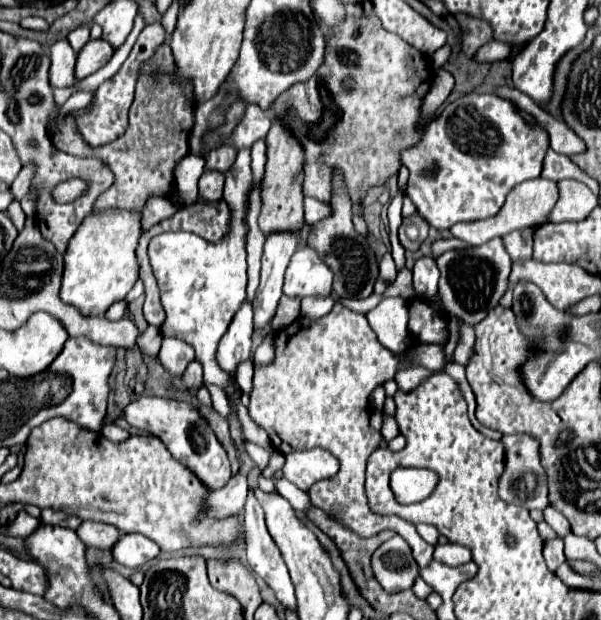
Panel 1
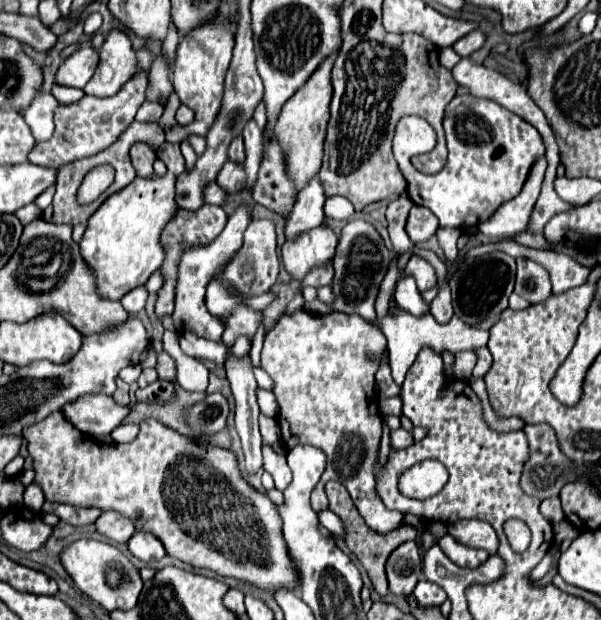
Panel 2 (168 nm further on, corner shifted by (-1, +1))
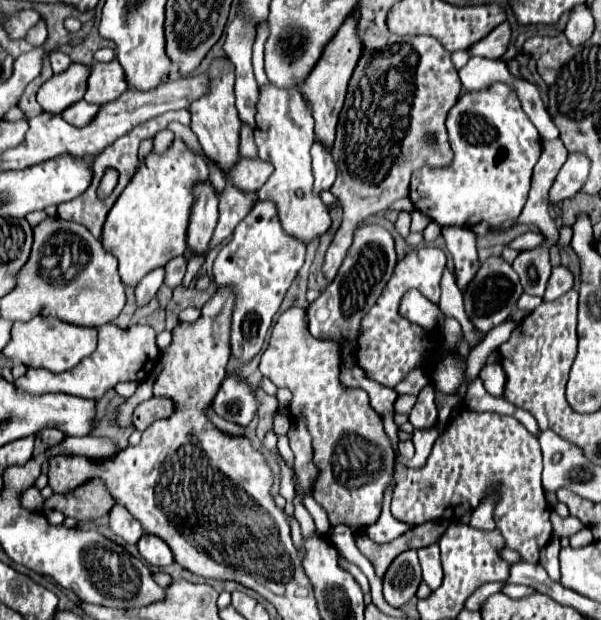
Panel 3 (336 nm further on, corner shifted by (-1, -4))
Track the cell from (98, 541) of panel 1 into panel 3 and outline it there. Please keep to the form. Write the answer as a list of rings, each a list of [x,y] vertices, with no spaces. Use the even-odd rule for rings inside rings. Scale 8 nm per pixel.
[[[114,505],[110,511],[110,529],[112,533],[120,535],[126,543],[138,543],[138,539],[142,537],[142,525],[120,505]]]

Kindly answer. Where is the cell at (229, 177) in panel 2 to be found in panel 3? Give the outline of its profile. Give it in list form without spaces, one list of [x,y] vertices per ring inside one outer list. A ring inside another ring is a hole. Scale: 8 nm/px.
[[[240,159],[228,171],[228,179],[240,191],[250,193],[250,191],[258,191],[258,187],[264,185],[270,173],[272,173],[272,167],[268,167],[268,163],[260,163],[260,159]]]

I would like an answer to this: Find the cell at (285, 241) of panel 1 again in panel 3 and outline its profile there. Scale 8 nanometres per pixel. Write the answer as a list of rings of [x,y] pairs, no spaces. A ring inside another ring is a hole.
[[[314,143],[312,147],[312,173],[314,173],[314,187],[312,187],[314,195],[328,191],[336,179],[336,165],[332,161],[332,155],[320,143]]]

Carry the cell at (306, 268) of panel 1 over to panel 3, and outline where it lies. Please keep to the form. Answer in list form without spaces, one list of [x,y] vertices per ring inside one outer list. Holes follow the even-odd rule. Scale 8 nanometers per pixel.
[[[266,85],[260,91],[260,103],[256,105],[256,109],[258,113],[254,139],[258,147],[258,159],[274,167],[274,173],[268,177],[268,181],[256,191],[258,201],[272,201],[278,209],[282,229],[290,237],[300,239],[304,245],[308,245],[312,239],[324,235],[332,225],[330,213],[322,205],[320,197],[312,195],[310,147],[314,143],[314,119],[310,117],[308,103],[304,101],[304,97],[300,97],[300,87],[294,87],[292,91],[280,91],[272,85]],[[298,191],[302,191],[304,195],[298,197]]]

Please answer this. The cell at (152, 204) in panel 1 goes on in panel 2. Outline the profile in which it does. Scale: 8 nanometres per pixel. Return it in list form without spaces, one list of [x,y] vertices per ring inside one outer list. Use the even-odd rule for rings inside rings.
[[[134,144],[130,150],[130,158],[138,176],[150,176],[154,172],[152,164],[154,164],[156,152],[148,144]]]

